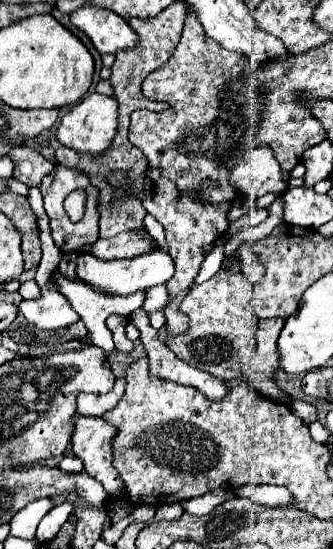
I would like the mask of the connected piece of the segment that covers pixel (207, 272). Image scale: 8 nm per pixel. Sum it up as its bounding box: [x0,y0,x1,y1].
[193,240,225,286]

